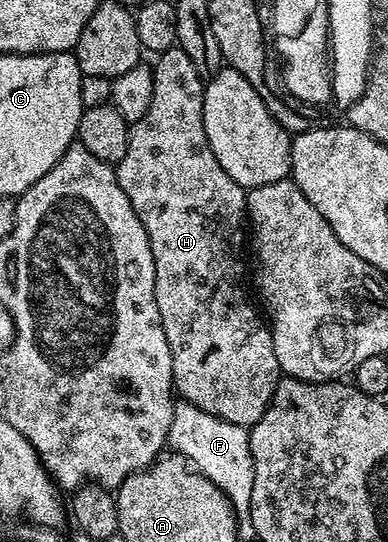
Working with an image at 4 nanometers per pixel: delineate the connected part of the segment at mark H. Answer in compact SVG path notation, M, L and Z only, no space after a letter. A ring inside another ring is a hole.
M176 46L158 53L154 60L153 102L149 102L149 110L145 110L143 117L130 125L129 146L125 158L117 165L119 185L125 190L137 218L141 218L145 234L149 234L157 310L171 351L174 391L186 403L225 422L250 426L271 405L281 373L268 321L262 311L255 309L247 293L249 276L243 265L247 192L221 170L221 162L217 162L209 146L203 121L205 78L193 66L189 54Z

